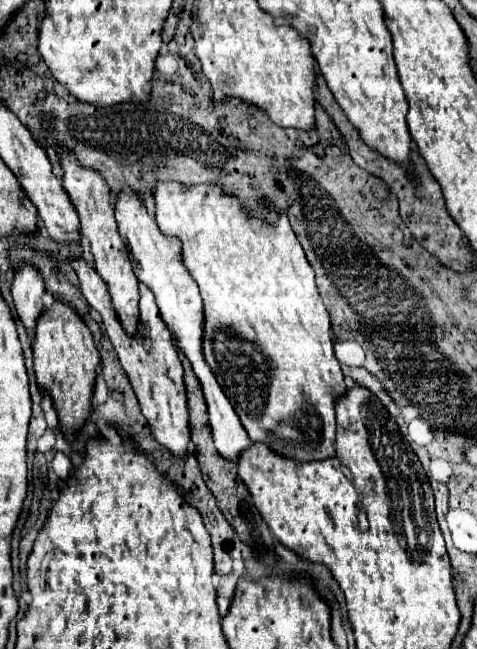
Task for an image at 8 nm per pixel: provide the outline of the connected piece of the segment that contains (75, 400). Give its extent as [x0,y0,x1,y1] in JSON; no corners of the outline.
[33,297,99,437]

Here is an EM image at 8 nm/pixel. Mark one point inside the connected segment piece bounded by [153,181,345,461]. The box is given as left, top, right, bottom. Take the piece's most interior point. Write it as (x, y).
(267, 339)

